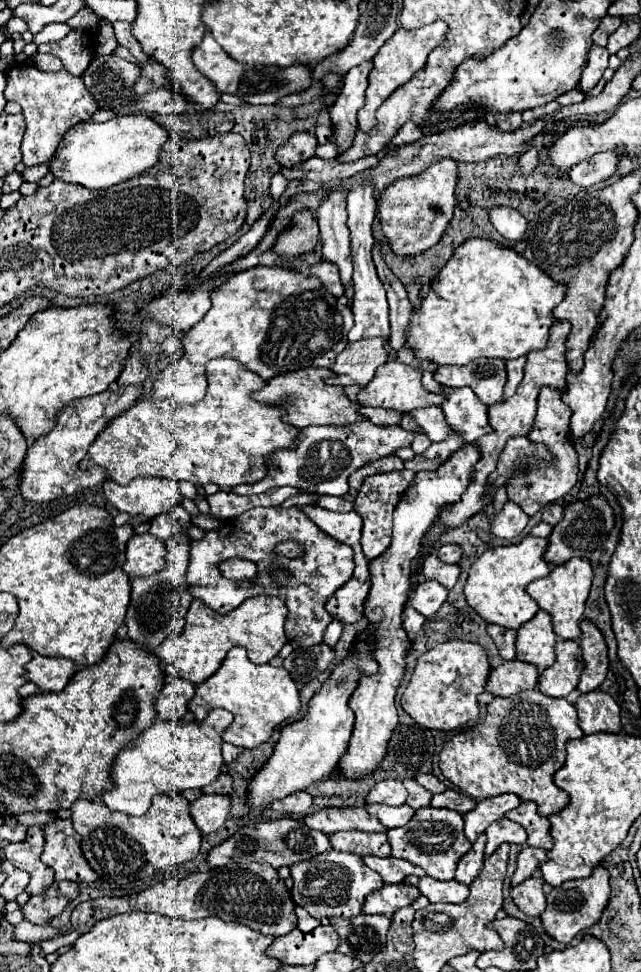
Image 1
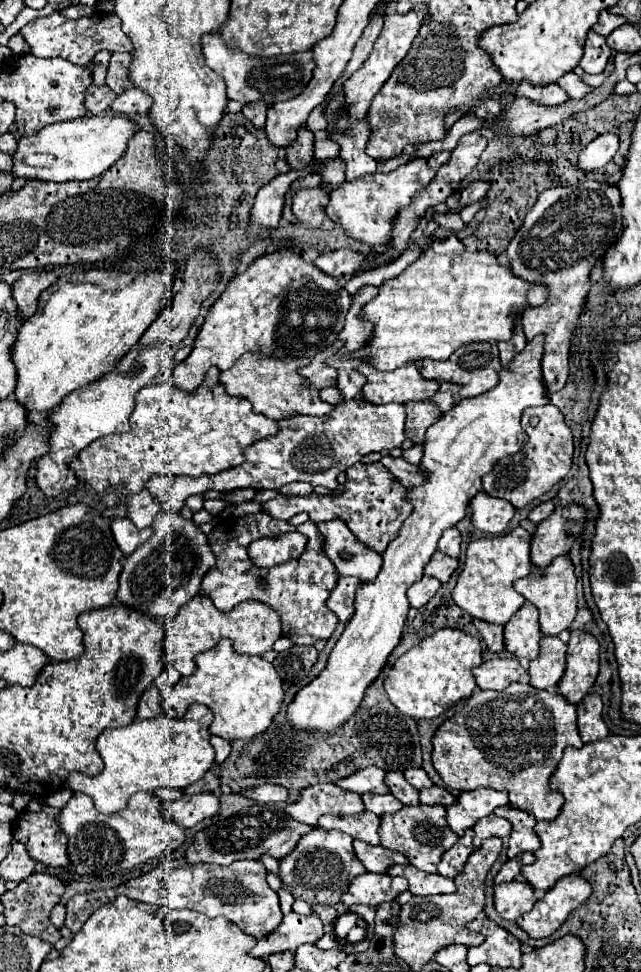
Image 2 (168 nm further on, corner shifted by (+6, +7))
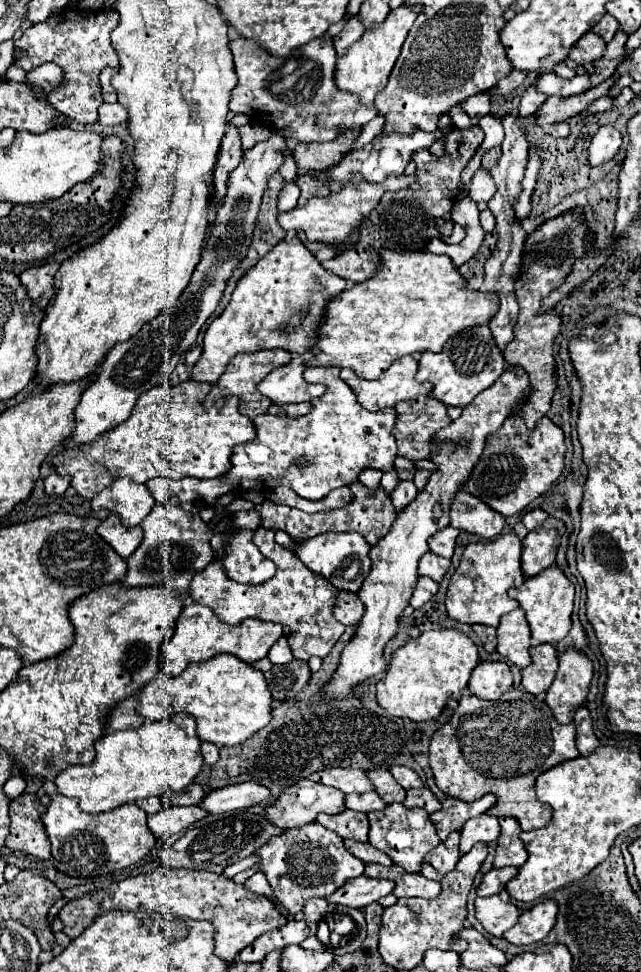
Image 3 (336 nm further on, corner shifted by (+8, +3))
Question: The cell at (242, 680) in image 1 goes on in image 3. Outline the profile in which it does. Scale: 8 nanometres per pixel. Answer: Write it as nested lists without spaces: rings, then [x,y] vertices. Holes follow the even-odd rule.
[[[217,654],[211,660],[191,664],[183,674],[168,677],[161,671],[151,680],[143,692],[139,692],[139,714],[149,720],[167,720],[177,712],[189,712],[197,718],[197,734],[201,740],[207,740],[217,746],[237,746],[259,732],[263,726],[271,722],[271,692],[267,690],[267,680],[261,670],[253,668],[249,662],[239,660],[231,654]]]

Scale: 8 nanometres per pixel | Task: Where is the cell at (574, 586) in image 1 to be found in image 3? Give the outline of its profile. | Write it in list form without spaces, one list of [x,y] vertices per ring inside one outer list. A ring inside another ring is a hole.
[[[549,566],[547,570],[539,572],[537,576],[531,576],[523,582],[519,588],[511,588],[509,596],[515,598],[521,608],[527,614],[527,622],[531,626],[531,636],[537,642],[551,642],[557,644],[561,638],[567,636],[571,630],[571,612],[573,612],[573,598],[575,598],[575,586],[569,582],[569,578],[563,574],[561,568]]]

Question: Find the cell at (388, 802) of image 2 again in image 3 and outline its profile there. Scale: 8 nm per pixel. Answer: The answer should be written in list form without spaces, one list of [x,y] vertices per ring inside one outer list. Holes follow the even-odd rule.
[[[367,792],[367,794],[347,794],[347,808],[355,810],[355,812],[375,812],[375,810],[383,810],[387,804],[381,800],[381,796],[377,792]]]

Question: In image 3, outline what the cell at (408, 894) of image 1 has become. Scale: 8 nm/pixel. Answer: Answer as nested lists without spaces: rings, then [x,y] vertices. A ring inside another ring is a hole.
[[[359,876],[355,880],[347,880],[347,884],[343,884],[339,892],[333,892],[327,900],[339,906],[363,910],[367,904],[377,902],[379,898],[391,894],[393,888],[395,888],[393,880],[377,880],[369,876]]]

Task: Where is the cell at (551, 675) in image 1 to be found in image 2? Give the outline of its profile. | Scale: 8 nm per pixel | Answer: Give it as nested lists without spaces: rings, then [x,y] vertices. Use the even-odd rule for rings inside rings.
[[[543,636],[539,642],[541,650],[535,660],[531,660],[529,666],[529,676],[531,676],[531,686],[545,690],[557,686],[565,672],[565,650],[567,646],[559,638]]]

